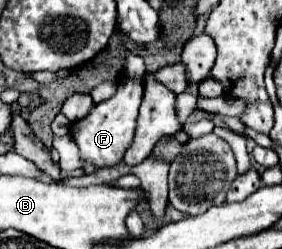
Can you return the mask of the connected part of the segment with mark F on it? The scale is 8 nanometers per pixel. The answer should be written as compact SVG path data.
M127 78L119 84L117 94L113 98L109 98L101 104L95 104L91 114L87 114L83 120L79 120L71 126L71 136L77 142L77 146L81 150L81 156L85 160L93 162L97 168L109 168L109 166L115 166L123 160L125 150L133 142L141 96L143 96L141 82L133 80L133 78Z

